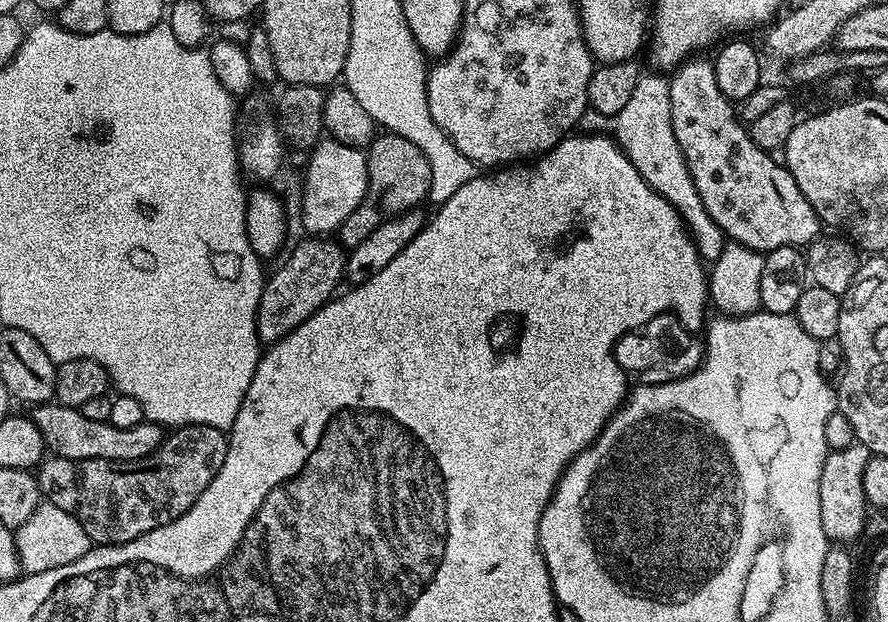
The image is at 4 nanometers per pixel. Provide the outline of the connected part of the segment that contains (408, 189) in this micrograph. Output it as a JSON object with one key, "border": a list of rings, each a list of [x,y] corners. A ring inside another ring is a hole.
{"border":[[[380,134],[368,144],[368,185],[362,202],[358,202],[358,210],[342,222],[338,233],[339,243],[345,249],[357,248],[378,226],[387,220],[400,216],[403,212],[413,211],[420,203],[428,200],[430,190],[430,162],[426,162],[426,154],[414,146],[414,142],[406,142],[406,138],[391,134]]]}

